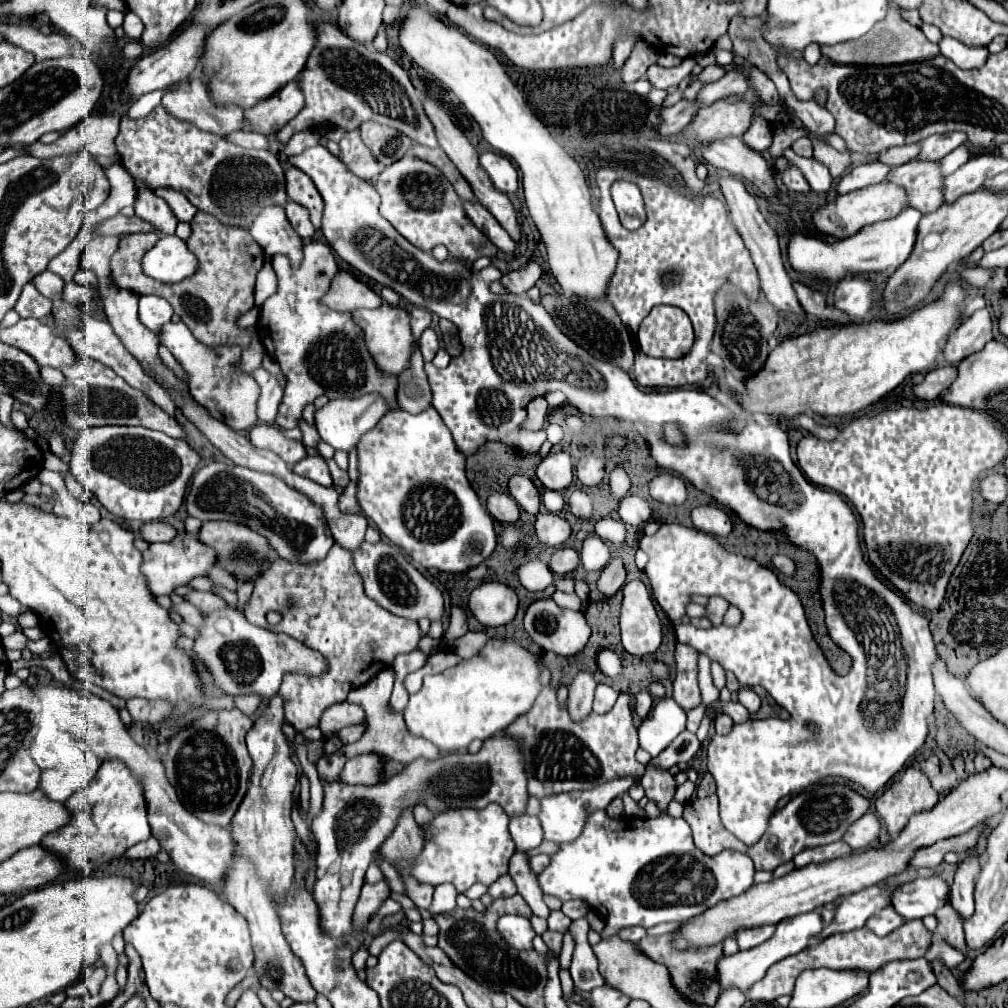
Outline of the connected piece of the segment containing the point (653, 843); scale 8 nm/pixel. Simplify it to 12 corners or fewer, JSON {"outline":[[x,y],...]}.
{"outline":[[589,815],[539,875],[601,937],[701,915],[753,885],[683,819]]}

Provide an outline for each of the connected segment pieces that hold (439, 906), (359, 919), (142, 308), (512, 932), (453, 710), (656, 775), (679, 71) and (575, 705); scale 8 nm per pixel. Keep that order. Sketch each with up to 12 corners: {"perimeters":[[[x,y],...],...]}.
{"perimeters":[[[449,883],[435,887],[429,913],[453,911],[457,891]],[[387,879],[363,883],[353,927],[363,933],[389,895]],[[157,295],[139,297],[139,321],[159,331],[173,317]],[[501,915],[497,931],[515,949],[533,949],[529,919]],[[489,639],[423,679],[403,711],[441,753],[505,731],[539,695],[539,657]],[[649,767],[641,779],[645,797],[661,811],[673,801],[675,781],[669,771]],[[683,59],[679,67],[671,69],[651,65],[647,79],[653,87],[677,87],[681,79],[691,73],[697,61]],[[587,671],[569,687],[569,711],[575,723],[591,713],[597,683]]]}

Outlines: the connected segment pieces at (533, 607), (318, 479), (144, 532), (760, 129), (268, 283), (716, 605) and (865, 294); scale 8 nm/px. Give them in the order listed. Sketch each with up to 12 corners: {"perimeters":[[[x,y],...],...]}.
{"perimeters":[[[533,601],[525,631],[543,649],[579,653],[591,629],[581,611]],[[307,455],[293,471],[319,485],[333,485],[327,461]],[[143,523],[139,535],[147,543],[171,541],[177,531],[169,523]],[[755,117],[743,141],[755,151],[767,151],[773,143],[769,121]],[[267,259],[257,275],[255,305],[261,307],[277,289],[277,277]],[[709,597],[705,617],[713,627],[721,625],[729,603]],[[861,277],[835,289],[835,307],[863,319],[873,303],[873,287]]]}

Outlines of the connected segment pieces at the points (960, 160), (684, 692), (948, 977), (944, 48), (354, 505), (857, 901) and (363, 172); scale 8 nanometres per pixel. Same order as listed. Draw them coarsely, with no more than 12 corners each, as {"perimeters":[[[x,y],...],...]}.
{"perimeters":[[[967,145],[939,161],[943,175],[951,175],[969,159]],[[675,649],[673,699],[685,711],[701,705],[697,651]],[[941,959],[933,961],[933,971],[949,995],[965,997],[961,983]],[[943,37],[941,53],[961,69],[983,67],[987,47]],[[353,481],[339,496],[343,513],[363,515],[357,501],[357,484]],[[881,883],[843,897],[819,941],[861,929],[889,905],[897,885]],[[359,129],[339,141],[341,161],[361,179],[379,173]]]}

